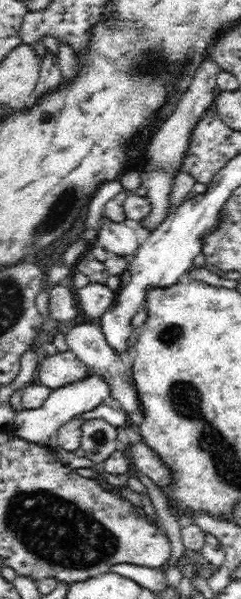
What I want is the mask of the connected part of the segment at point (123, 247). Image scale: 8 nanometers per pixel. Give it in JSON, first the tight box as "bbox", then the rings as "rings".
{"bbox":[96,215,140,259],"rings":[[[105,215],[101,221],[96,246],[103,247],[110,254],[131,259],[140,245],[137,241],[137,232],[124,222],[111,221]]]}

